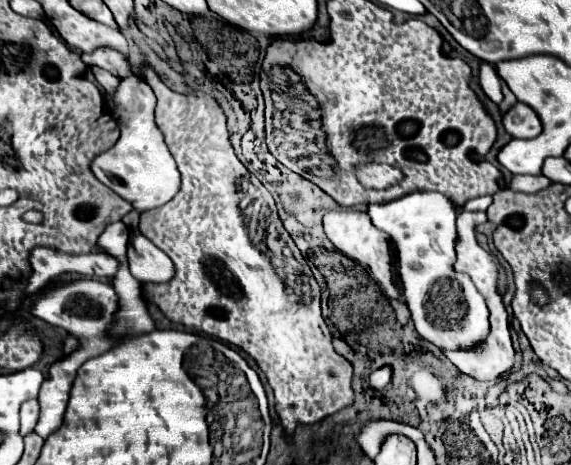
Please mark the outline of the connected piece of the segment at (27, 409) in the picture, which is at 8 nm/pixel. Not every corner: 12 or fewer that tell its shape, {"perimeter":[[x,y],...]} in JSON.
{"perimeter":[[29,399],[21,407],[21,435],[35,429],[39,419],[37,399]]}

